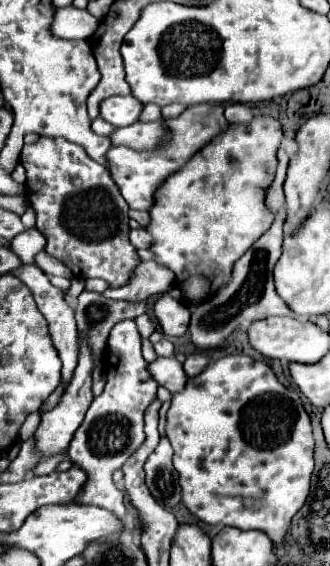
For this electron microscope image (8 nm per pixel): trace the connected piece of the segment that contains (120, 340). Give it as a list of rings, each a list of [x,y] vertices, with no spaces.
[[[131,319],[119,321],[109,335],[109,355],[107,361],[117,361],[117,367],[111,365],[107,369],[107,385],[105,391],[93,399],[85,421],[81,429],[75,433],[67,455],[73,461],[73,465],[87,469],[91,481],[87,481],[87,489],[83,489],[83,495],[77,499],[79,503],[87,505],[99,505],[111,509],[119,519],[125,515],[125,497],[123,493],[113,485],[113,471],[121,469],[123,463],[141,447],[145,441],[143,431],[143,415],[145,409],[157,399],[157,387],[151,377],[147,377],[147,363],[141,355],[141,335]]]

